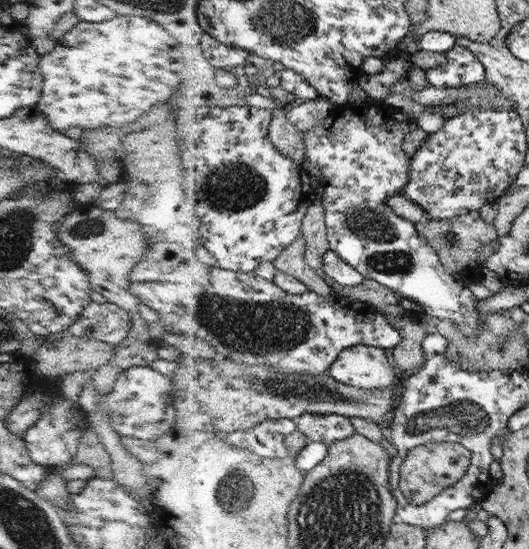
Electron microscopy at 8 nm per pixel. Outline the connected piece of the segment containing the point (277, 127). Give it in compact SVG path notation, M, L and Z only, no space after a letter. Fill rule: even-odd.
M281 105L281 110L276 110L276 118L273 118L271 124L270 137L282 153L293 157L298 164L304 164L304 158L307 155L304 134L290 122L287 107Z

